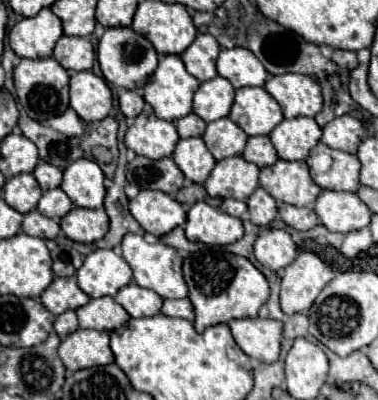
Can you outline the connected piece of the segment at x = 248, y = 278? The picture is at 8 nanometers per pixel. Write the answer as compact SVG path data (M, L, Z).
M203 246L189 254L183 260L183 276L189 286L189 300L195 310L193 326L197 332L235 318L255 318L269 298L269 284L265 276L247 258L229 254L219 246Z

